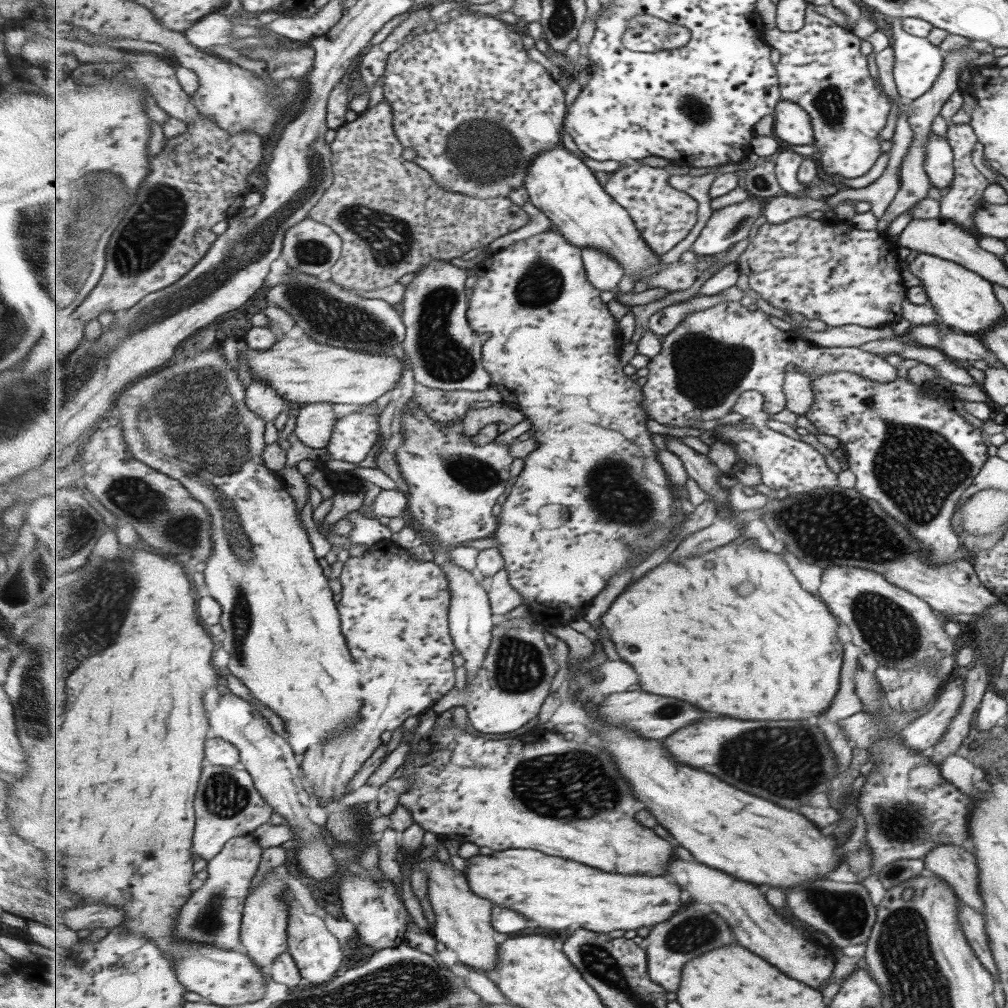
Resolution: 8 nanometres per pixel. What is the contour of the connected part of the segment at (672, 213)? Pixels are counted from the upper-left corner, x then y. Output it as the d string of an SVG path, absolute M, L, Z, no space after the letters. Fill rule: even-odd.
M632 162L621 165L604 186L604 189L630 212L643 238L659 256L667 254L679 242L683 242L697 224L699 216L699 202L687 192L673 188L669 184L669 176L671 174L664 167L653 168Z

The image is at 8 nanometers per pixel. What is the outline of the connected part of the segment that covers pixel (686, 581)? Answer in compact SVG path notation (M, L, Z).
M754 538L740 544L726 544L699 558L681 560L681 562L663 562L659 568L655 568L637 584L633 584L627 592L623 592L623 596L615 600L615 604L611 605L602 621L606 633L607 630L611 632L611 638L617 644L619 654L639 672L643 690L659 696L685 698L687 702L693 702L707 712L733 716L733 718L749 718L749 720L807 720L825 712L839 688L842 651L838 634L835 634L835 620L831 612L817 595L813 596L801 588L801 582L795 578L795 574L791 572L783 557L761 550Z

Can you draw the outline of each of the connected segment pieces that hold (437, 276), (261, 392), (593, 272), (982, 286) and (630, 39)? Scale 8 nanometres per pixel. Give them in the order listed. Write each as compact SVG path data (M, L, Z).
M434 260L415 272L402 301L407 334L405 351L419 387L435 390L483 392L492 388L492 374L484 366L484 345L489 334L477 334L469 324L469 271L445 260Z
M253 378L250 383L246 399L248 406L267 422L275 420L285 408L289 407L289 404L285 404L285 399L277 394L271 384L258 378Z
M590 246L582 251L584 265L588 279L599 290L618 290L621 278L626 272L620 262L611 254L605 254L604 250Z
M917 253L907 269L919 278L929 305L949 330L979 338L987 330L999 326L1001 319L1007 315L993 294L992 284L960 264L932 254Z
M635 14L628 20L622 41L629 50L656 53L685 46L690 38L690 30L683 24Z

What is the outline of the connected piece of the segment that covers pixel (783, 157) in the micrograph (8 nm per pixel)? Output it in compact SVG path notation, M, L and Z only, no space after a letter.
M783 151L776 157L776 175L785 193L793 197L804 196L808 191L799 179L800 166L805 156L793 151Z

